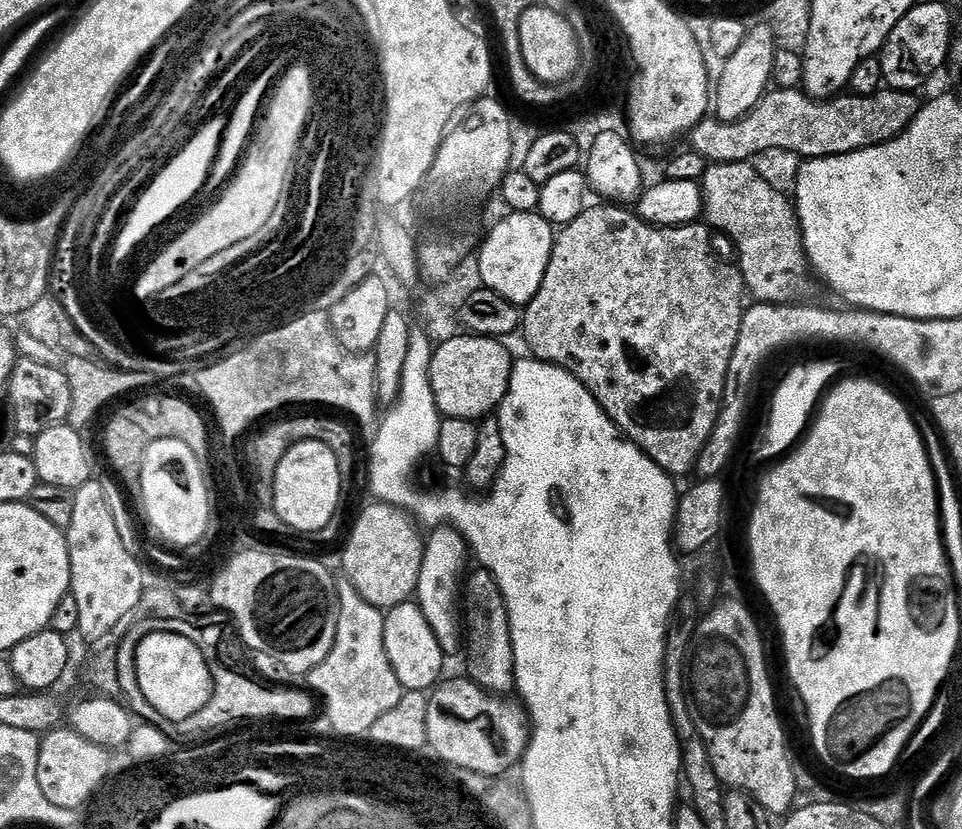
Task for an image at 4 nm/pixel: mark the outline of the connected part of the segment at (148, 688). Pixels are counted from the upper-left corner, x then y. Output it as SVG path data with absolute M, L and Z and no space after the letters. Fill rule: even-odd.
M156 632L152 633L137 648L137 678L140 688L146 696L151 709L164 718L165 721L176 722L181 717L190 718L191 715L202 711L212 699L214 681L201 650L192 640L178 633Z

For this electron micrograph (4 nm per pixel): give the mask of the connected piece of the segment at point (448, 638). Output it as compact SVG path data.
M440 525L433 529L425 539L421 573L416 587L415 601L429 622L438 644L445 657L452 658L462 648L460 631L459 602L466 569L466 560L470 558L470 549L456 528Z

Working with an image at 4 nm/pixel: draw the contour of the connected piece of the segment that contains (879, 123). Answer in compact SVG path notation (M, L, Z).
M799 87L769 90L764 97L742 117L741 120L726 122L715 118L705 118L698 121L690 133L691 151L697 152L713 164L743 164L756 159L758 154L766 150L790 150L795 156L817 160L827 156L845 156L858 150L866 150L870 146L878 146L890 142L898 134L902 134L914 122L922 107L922 100L916 92L895 92L881 90L872 92L869 96L848 96L841 94L831 100L811 100Z

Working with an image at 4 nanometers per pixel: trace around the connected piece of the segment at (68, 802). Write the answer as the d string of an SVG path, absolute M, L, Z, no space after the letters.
M70 726L53 728L51 732L43 733L40 742L38 786L42 786L42 794L54 802L57 810L79 810L95 797L109 779L108 771L112 768L112 760L108 756L111 756L109 749L94 746L94 742L86 742L86 738L82 738L82 734Z

